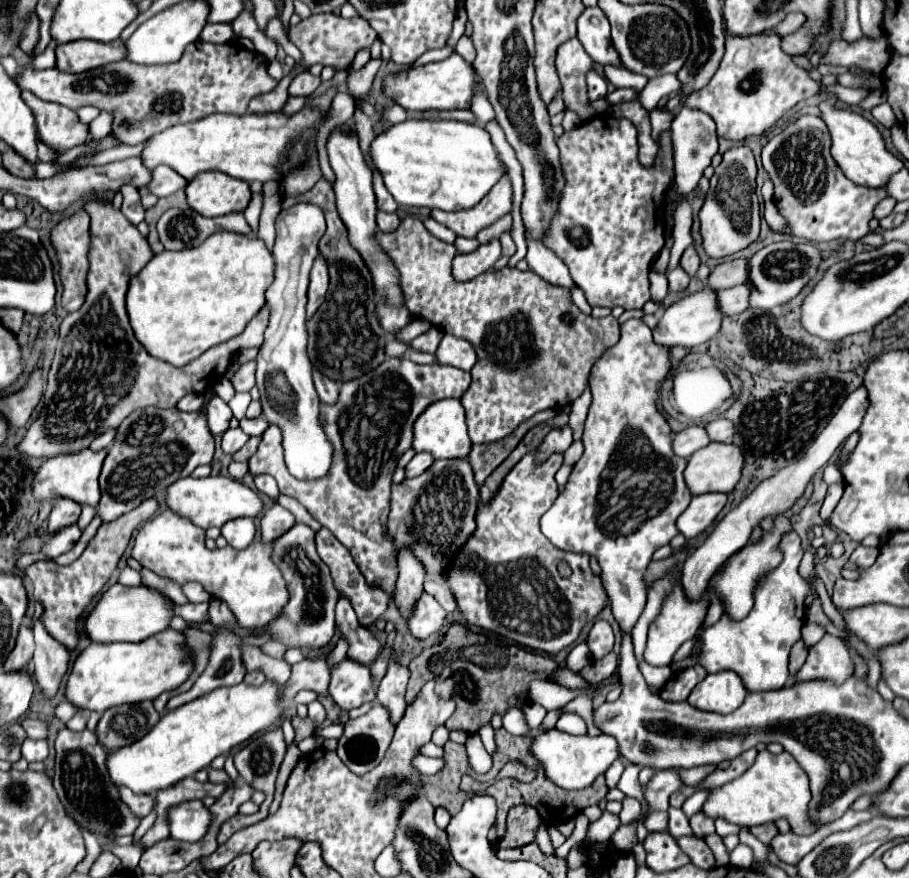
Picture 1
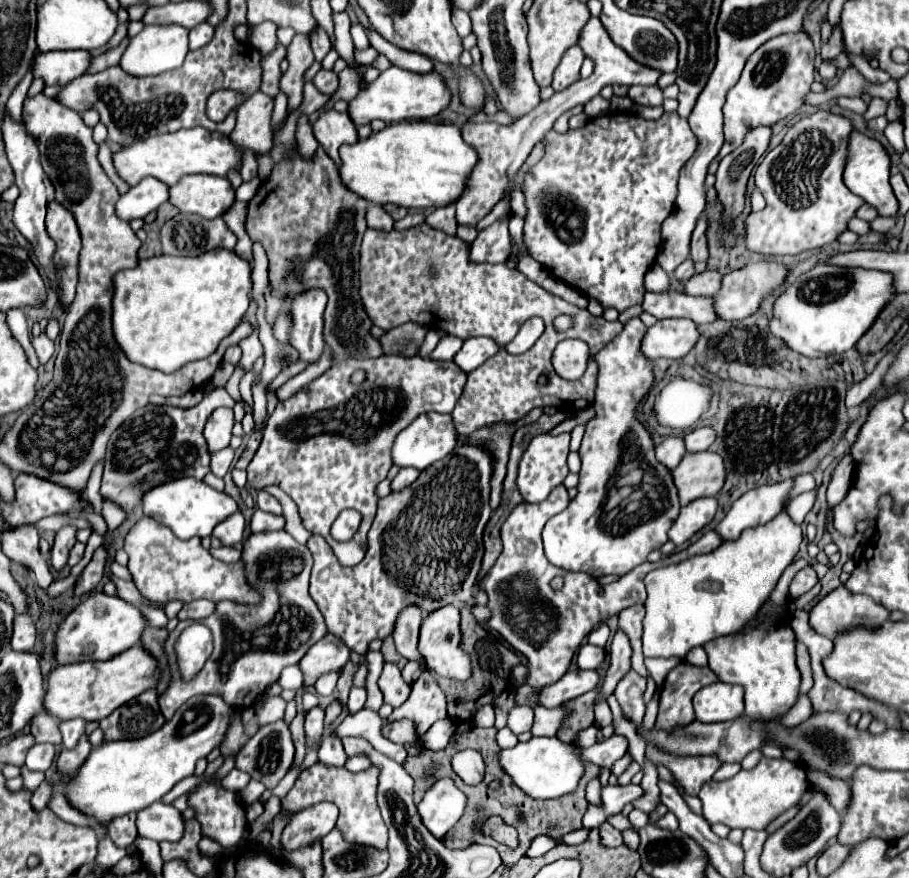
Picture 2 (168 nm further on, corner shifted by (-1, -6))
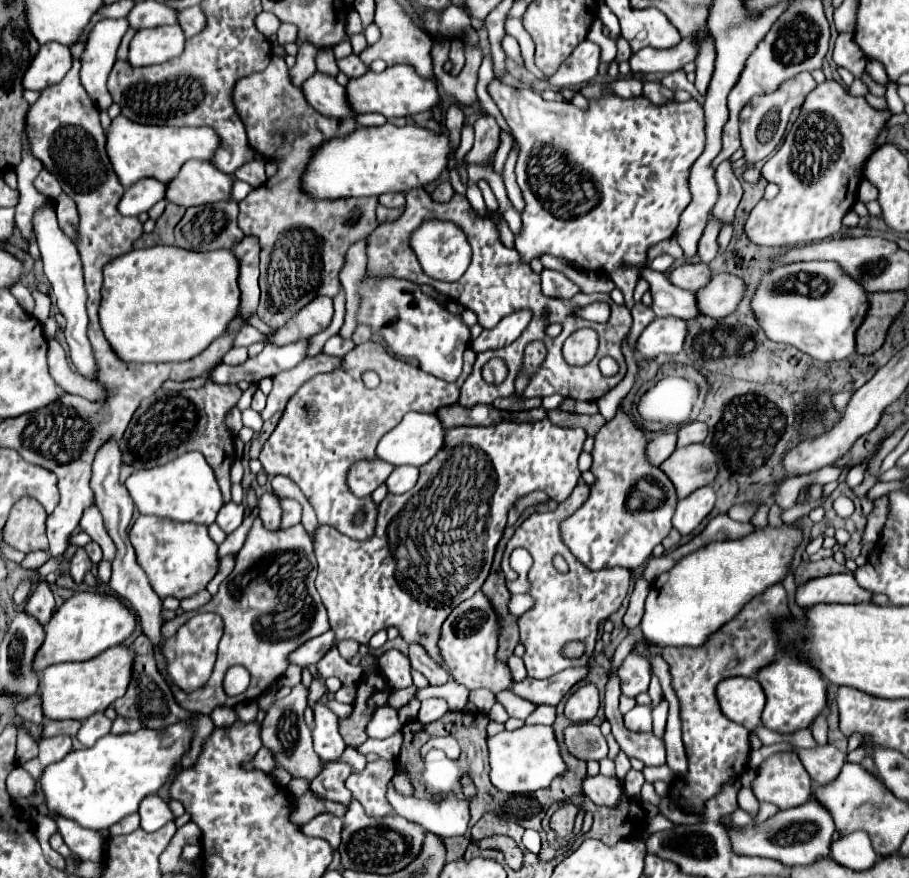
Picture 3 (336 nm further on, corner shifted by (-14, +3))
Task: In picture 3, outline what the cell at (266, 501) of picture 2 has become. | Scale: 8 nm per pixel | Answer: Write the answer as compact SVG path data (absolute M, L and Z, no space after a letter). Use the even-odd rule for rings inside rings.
M280 499L280 507L282 507L282 525L280 525L282 529L300 523L302 505L298 501L294 501L294 499Z

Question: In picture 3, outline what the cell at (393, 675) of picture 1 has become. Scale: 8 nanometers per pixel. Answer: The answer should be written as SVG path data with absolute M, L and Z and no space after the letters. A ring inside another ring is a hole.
M388 649L378 659L378 665L380 665L380 673L390 683L392 689L404 689L404 687L410 687L412 685L410 661L398 649Z

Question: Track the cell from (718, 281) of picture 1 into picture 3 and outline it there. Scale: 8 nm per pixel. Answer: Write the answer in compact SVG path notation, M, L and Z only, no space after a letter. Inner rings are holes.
M684 263L668 273L668 279L680 287L688 289L692 293L698 291L698 287L704 287L712 279L712 271L704 263Z

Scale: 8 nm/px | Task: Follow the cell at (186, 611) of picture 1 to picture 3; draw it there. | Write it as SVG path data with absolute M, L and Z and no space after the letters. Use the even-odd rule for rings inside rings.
M92 505L90 509L84 511L82 521L80 521L80 527L82 527L84 533L88 533L102 547L104 561L110 561L112 563L114 557L116 557L116 545L110 539L108 531L106 531L106 525L102 523L102 515L100 515L100 511L98 511L96 505Z

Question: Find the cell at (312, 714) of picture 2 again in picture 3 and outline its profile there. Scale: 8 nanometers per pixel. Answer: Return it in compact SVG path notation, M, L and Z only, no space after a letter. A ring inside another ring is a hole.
M318 703L314 707L314 721L316 721L316 727L312 731L314 751L322 761L338 759L346 747L338 731L338 717L324 703Z

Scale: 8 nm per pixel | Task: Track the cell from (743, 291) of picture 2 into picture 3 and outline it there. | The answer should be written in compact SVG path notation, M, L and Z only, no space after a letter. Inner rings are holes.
M732 273L714 275L712 281L696 293L698 309L708 317L722 319L738 309L738 303L742 301L744 293L746 293L746 283L742 277Z

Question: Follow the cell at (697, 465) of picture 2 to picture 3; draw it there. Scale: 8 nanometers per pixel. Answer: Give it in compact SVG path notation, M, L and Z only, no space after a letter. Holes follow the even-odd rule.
M702 443L678 447L660 467L672 479L680 499L698 487L710 485L718 475L716 455Z

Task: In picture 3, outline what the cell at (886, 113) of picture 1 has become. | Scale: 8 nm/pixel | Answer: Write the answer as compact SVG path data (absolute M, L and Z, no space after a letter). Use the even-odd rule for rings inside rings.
M838 81L818 85L806 97L784 145L762 167L762 177L776 183L780 193L772 201L760 201L750 211L748 239L766 247L794 247L838 233L844 215L856 203L864 163L878 149L878 137L890 119L888 109L872 109L864 97L852 97Z

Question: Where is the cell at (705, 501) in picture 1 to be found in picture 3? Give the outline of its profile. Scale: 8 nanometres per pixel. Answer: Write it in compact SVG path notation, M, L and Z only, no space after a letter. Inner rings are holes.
M712 487L696 489L690 497L678 501L676 515L672 519L674 527L682 535L690 535L708 517L708 513L714 509L714 503L716 503L716 495Z

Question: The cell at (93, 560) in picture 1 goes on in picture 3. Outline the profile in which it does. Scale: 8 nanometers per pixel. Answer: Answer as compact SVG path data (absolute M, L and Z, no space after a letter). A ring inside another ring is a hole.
M20 499L6 521L4 539L25 554L32 551L44 551L50 547L46 543L46 511L34 499Z

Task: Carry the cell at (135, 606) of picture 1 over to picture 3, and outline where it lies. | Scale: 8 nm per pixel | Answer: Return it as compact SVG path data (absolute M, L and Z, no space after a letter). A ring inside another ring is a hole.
M84 591L70 597L46 623L46 641L40 647L34 669L42 673L46 667L64 661L88 661L110 647L116 647L130 639L138 629L138 615L126 607L126 603L114 593Z

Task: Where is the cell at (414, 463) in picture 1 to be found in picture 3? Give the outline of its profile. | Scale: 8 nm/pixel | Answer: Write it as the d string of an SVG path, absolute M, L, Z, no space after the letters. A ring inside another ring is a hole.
M396 467L386 479L390 493L406 493L418 481L418 467Z

